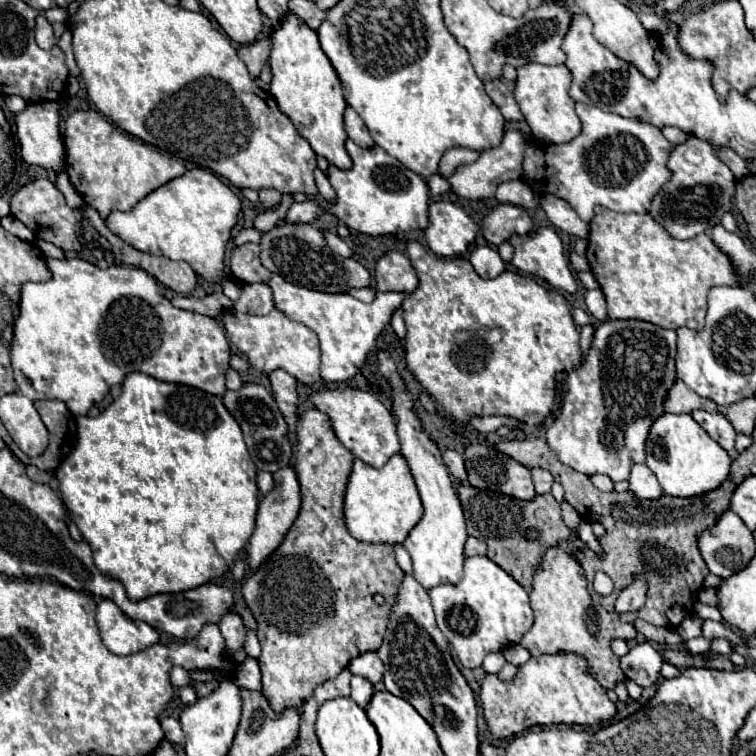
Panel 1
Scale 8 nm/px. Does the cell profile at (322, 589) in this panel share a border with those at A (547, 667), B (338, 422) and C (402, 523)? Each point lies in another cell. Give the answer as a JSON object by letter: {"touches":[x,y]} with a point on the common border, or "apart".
{"A":"apart","B":{"touches":[334,431]},"C":{"touches":[344,515]}}

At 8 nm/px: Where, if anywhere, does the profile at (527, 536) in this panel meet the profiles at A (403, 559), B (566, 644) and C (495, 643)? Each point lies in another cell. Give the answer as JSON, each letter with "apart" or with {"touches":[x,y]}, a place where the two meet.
{"A":"apart","B":{"touches":[540,563]},"C":{"touches":[507,572]}}

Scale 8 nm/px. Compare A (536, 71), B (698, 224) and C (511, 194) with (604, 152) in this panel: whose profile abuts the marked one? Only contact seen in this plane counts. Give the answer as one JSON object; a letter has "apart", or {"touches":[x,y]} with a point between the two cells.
{"A":{"touches":[571,138]},"B":{"touches":[666,181]},"C":{"touches":[530,186]}}

